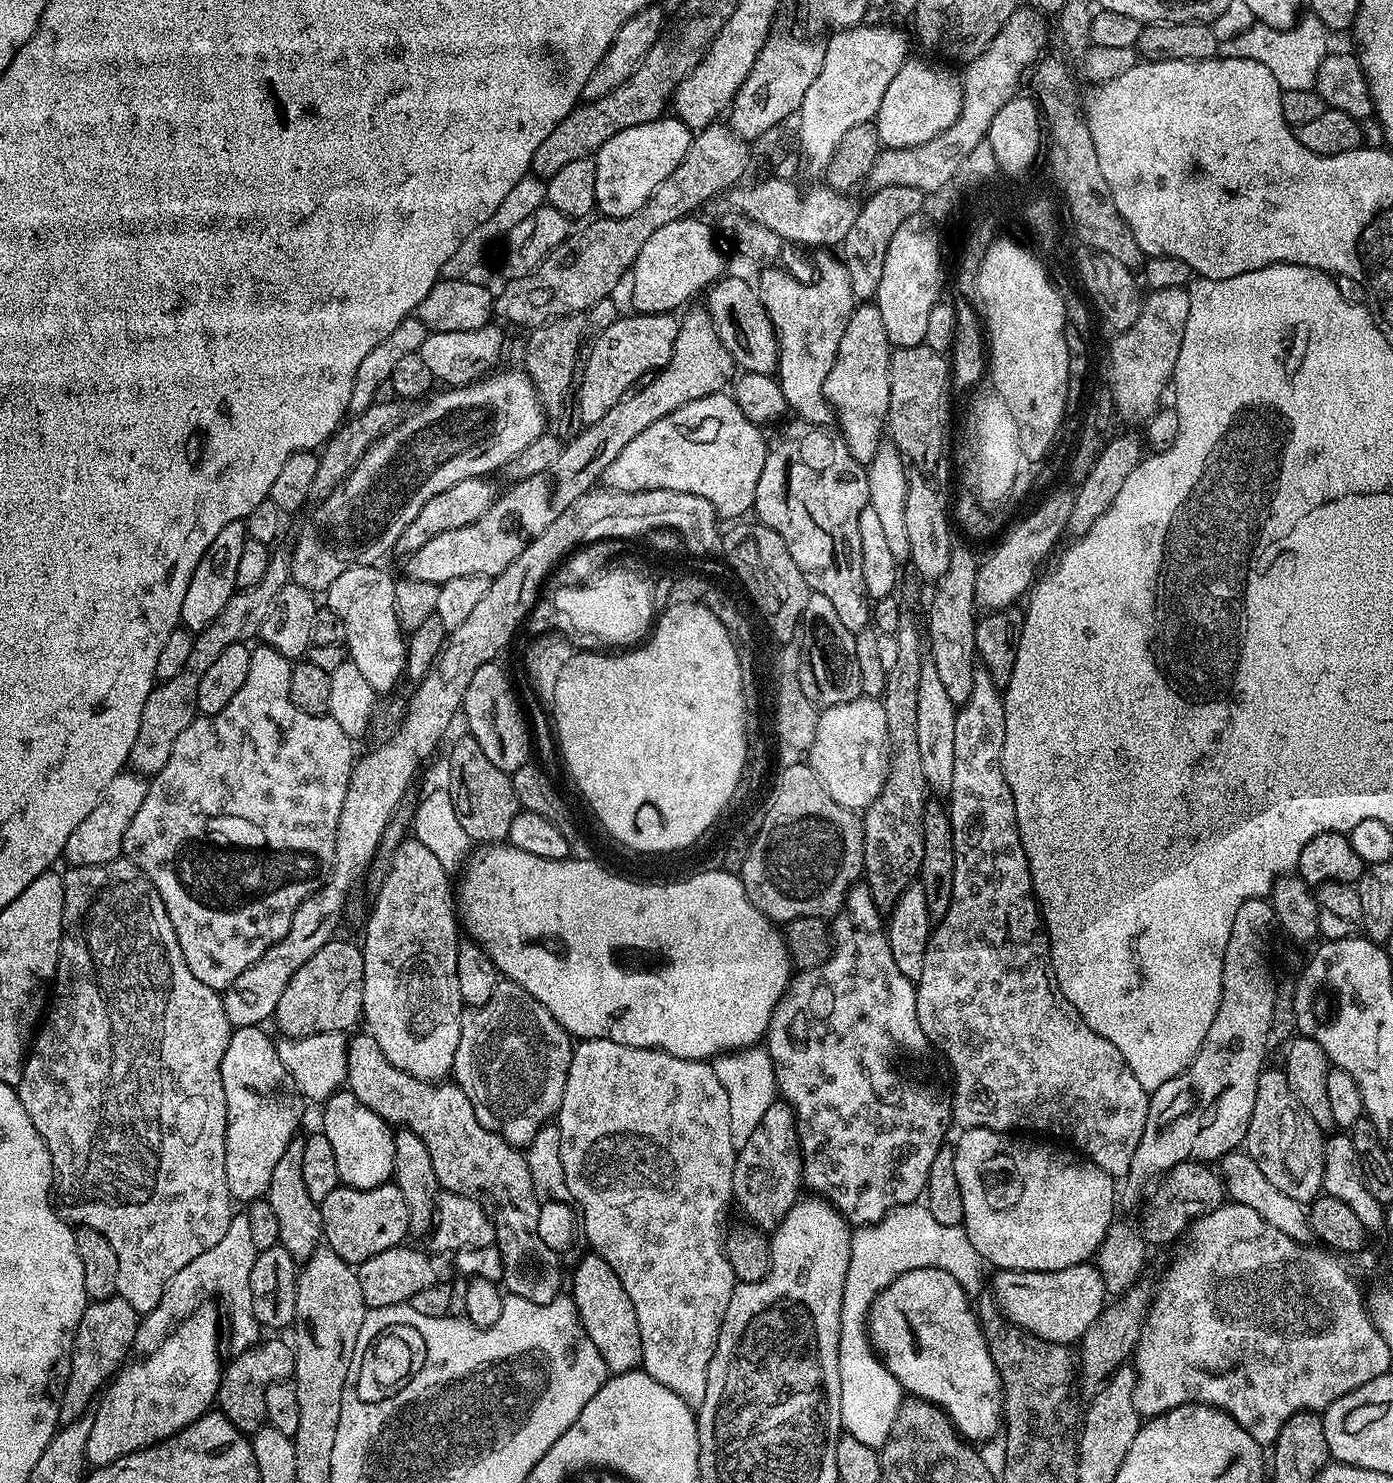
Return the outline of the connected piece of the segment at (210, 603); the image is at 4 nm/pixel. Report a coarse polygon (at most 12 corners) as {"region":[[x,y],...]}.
{"region":[[244,520],[215,536],[186,586],[180,624],[206,630],[236,593]]}

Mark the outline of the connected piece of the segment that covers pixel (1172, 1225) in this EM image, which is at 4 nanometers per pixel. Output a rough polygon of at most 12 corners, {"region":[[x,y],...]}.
{"region":[[1204,1162],[1170,1169],[1144,1208],[1142,1235],[1174,1243],[1226,1200]]}

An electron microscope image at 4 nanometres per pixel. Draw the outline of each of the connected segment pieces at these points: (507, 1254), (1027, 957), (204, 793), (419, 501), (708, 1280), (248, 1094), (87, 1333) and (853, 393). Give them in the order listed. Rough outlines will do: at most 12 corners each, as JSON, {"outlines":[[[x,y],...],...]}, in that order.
{"outlines":[[[367,1034],[347,1091],[430,1150],[436,1183],[482,1206],[503,1287],[549,1304],[561,1257],[538,1234],[525,1153],[455,1082],[412,1077]],[[983,666],[915,981],[961,1129],[1127,1177],[1150,1093],[1056,987]],[[252,648],[123,855],[229,988],[327,882],[353,737]],[[523,370],[433,395],[319,501],[291,579],[380,562],[546,431]],[[572,1049],[554,1124],[643,1371],[692,1409],[738,1283],[715,1067]],[[263,1027],[222,1054],[226,1186],[267,1197],[306,1101]],[[89,1303],[72,1343],[61,1425],[81,1419],[129,1359],[138,1314]],[[875,303],[846,322],[824,397],[865,466],[886,432],[893,351]]]}

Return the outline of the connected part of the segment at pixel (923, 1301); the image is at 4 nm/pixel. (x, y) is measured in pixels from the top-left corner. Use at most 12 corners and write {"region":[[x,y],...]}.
{"region":[[957,1273],[876,1295],[868,1338],[909,1397],[969,1442],[1002,1428],[1004,1385]]}

